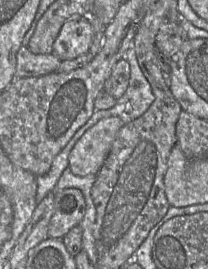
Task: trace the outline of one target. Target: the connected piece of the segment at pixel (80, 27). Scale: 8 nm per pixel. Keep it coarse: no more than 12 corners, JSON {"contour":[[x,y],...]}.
{"contour":[[88,16],[67,20],[53,45],[61,60],[89,52]]}

